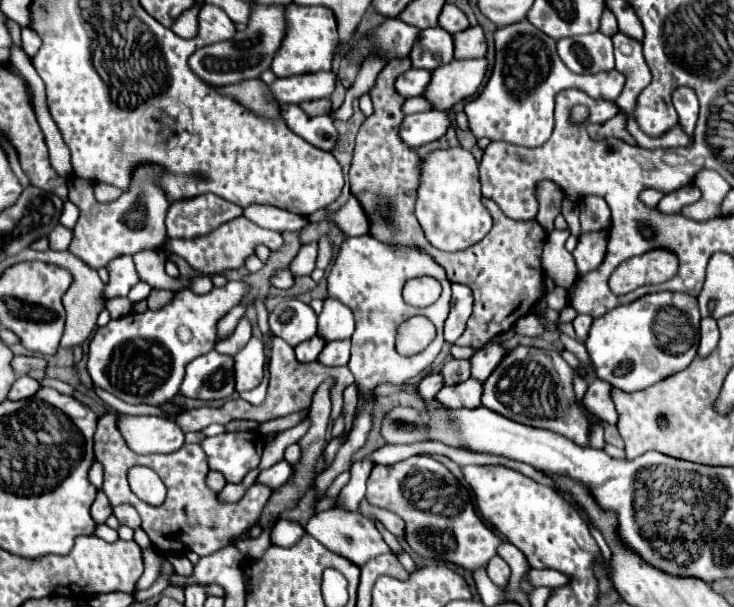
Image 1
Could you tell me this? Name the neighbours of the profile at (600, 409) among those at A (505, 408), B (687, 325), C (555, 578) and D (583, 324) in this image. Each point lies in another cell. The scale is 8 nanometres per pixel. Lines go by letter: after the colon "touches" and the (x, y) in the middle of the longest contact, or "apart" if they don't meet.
A: touches (587, 409)
B: touches (605, 381)
C: apart
D: apart

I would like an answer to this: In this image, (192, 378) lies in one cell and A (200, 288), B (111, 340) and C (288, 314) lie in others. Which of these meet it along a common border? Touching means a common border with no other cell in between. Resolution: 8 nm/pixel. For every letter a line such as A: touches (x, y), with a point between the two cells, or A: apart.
A: apart
B: touches (191, 362)
C: apart

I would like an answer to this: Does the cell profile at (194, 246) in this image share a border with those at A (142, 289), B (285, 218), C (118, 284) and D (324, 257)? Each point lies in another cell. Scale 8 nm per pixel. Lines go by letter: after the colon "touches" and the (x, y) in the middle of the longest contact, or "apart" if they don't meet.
A: apart
B: touches (260, 225)
C: apart
D: apart

